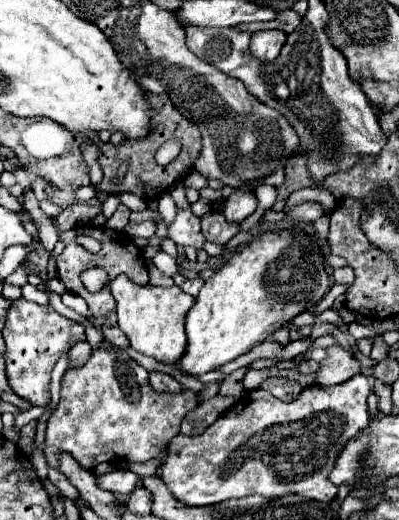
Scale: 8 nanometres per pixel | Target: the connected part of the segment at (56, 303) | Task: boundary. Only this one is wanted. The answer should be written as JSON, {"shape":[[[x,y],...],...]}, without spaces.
{"shape":[[[52,292],[52,295],[51,295],[50,306],[59,314],[61,314],[71,320],[74,320],[75,322],[82,324],[87,320],[86,317],[83,317],[82,315],[76,313],[75,311],[73,311],[71,309],[68,309],[62,303],[61,296],[54,292]]]}

